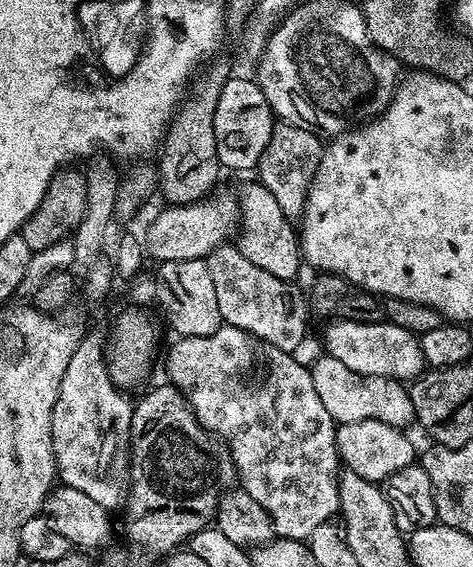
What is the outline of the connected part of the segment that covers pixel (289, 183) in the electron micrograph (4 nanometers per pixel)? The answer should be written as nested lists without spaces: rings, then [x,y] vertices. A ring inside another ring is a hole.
[[[278,123],[273,129],[271,138],[267,142],[267,150],[263,150],[261,160],[257,163],[255,172],[259,174],[259,183],[267,186],[275,202],[279,202],[279,210],[290,218],[300,217],[305,208],[305,199],[309,193],[309,183],[317,168],[321,165],[323,144],[316,131],[305,126]]]

